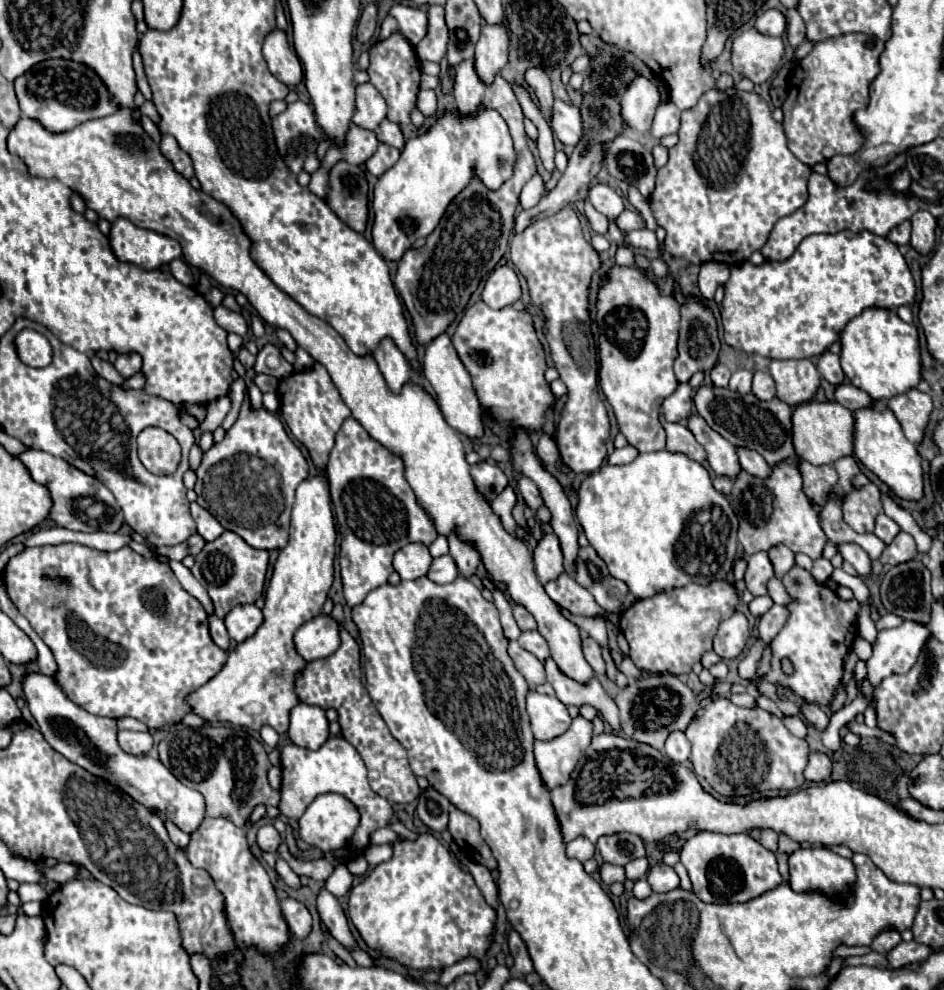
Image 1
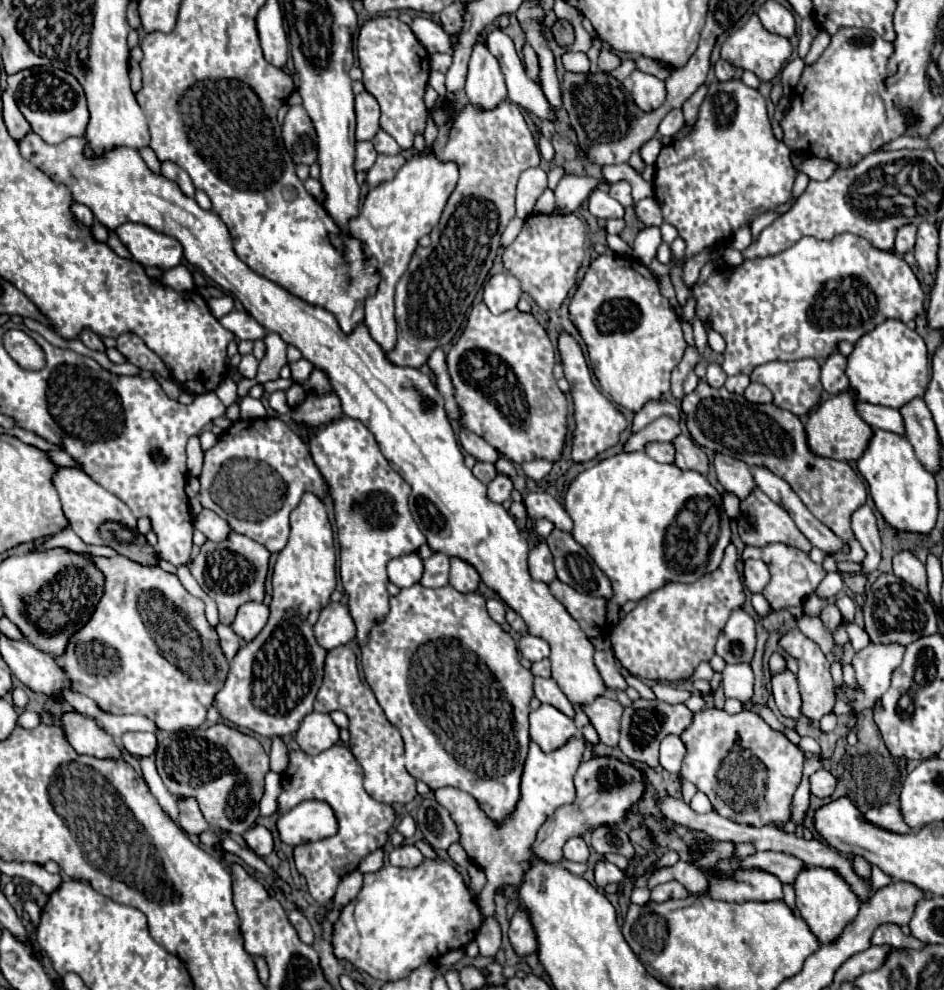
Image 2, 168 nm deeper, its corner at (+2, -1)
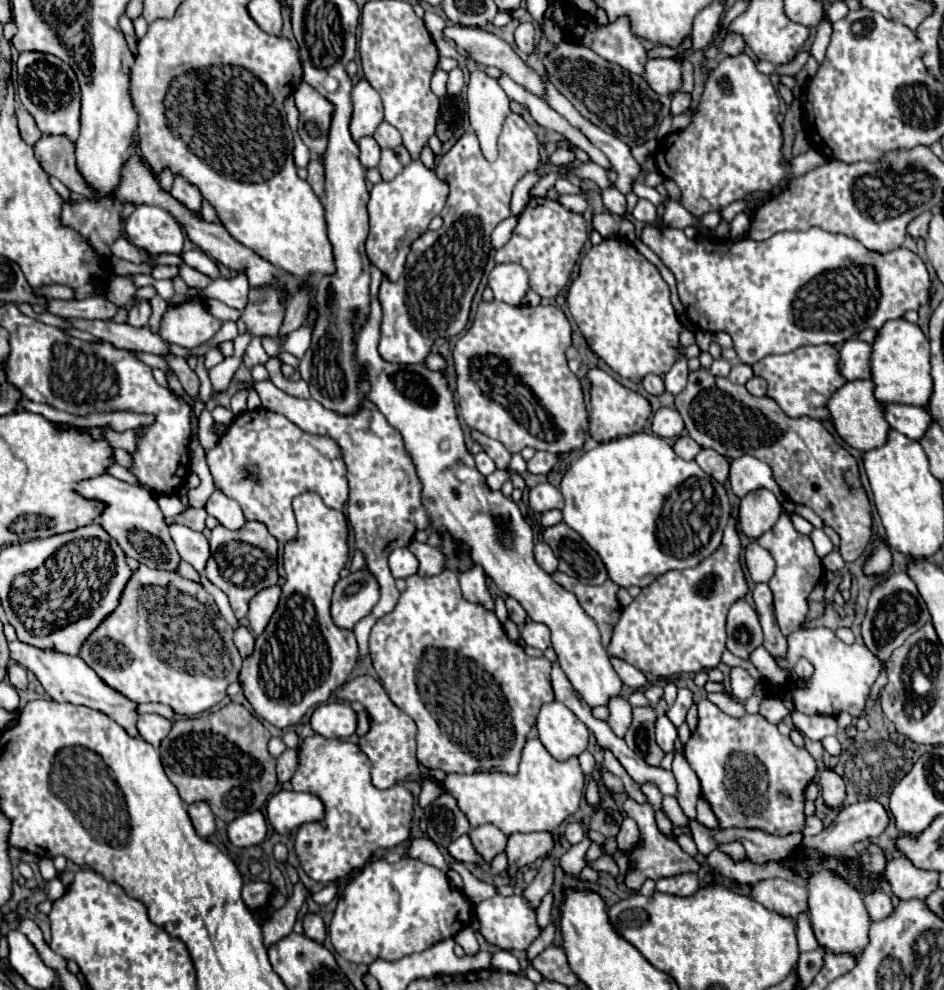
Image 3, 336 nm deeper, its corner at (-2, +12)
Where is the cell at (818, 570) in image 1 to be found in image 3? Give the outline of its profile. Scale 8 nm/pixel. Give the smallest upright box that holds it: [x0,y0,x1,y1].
[758,514,822,636]

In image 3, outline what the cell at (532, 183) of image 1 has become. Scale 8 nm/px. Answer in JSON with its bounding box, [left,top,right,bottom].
[544,148,574,164]

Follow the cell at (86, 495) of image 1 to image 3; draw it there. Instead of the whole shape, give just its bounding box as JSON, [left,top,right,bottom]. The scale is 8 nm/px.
[74,474,178,570]

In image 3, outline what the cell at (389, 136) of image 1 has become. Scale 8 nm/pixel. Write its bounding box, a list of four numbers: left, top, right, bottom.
[374,122,402,148]

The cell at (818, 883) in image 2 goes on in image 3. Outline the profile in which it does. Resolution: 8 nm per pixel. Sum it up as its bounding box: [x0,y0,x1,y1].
[808,868,870,956]

